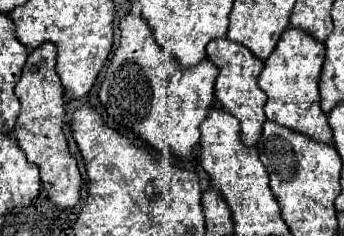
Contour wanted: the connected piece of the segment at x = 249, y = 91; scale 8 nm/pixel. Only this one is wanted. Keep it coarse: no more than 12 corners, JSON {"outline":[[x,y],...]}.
{"outline":[[228,38],[210,40],[216,102],[240,120],[242,142],[262,134],[264,60]]}

